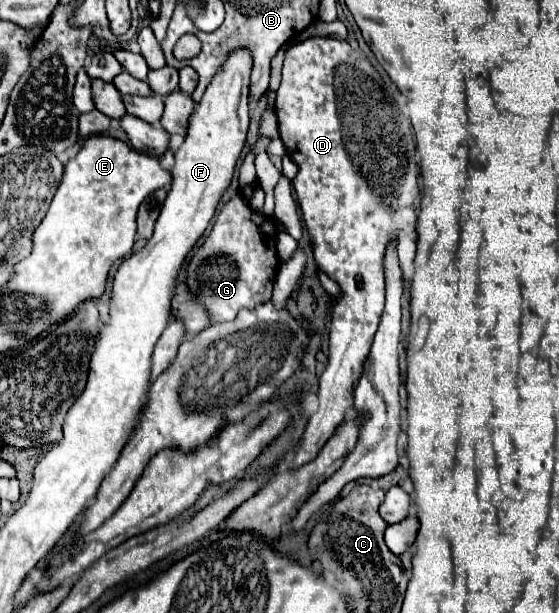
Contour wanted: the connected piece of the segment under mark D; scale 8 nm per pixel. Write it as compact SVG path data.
M310 38L290 46L284 58L282 84L276 92L274 110L286 152L298 164L298 174L292 180L292 186L296 190L302 218L310 236L314 262L320 272L328 274L342 288L342 298L336 300L332 308L328 366L320 376L318 392L320 406L308 418L300 448L292 460L292 466L300 468L302 464L316 458L318 450L322 450L338 424L348 416L348 410L352 410L352 392L370 352L372 338L384 308L382 260L386 254L386 244L390 244L390 236L394 236L394 242L400 238L416 240L420 170L410 124L402 122L392 96L386 92L384 82L370 60L360 50L352 50L346 40Z

